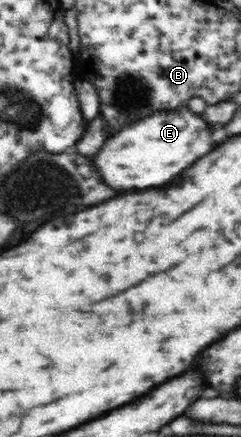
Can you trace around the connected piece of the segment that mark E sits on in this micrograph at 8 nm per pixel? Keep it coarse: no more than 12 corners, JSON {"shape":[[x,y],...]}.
{"shape":[[188,106],[119,130],[95,156],[109,186],[173,180],[215,146]]}

